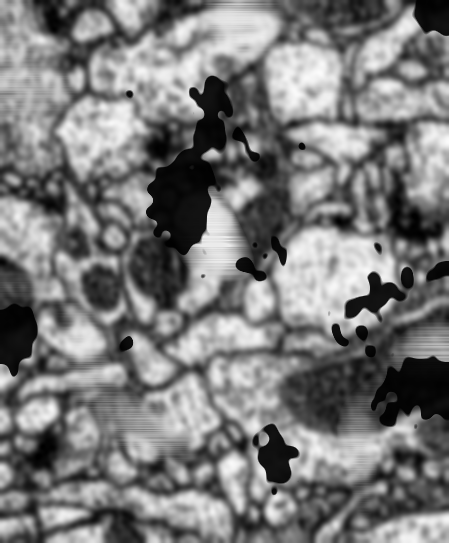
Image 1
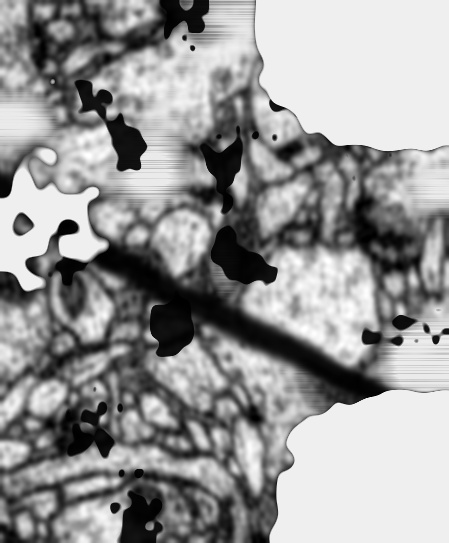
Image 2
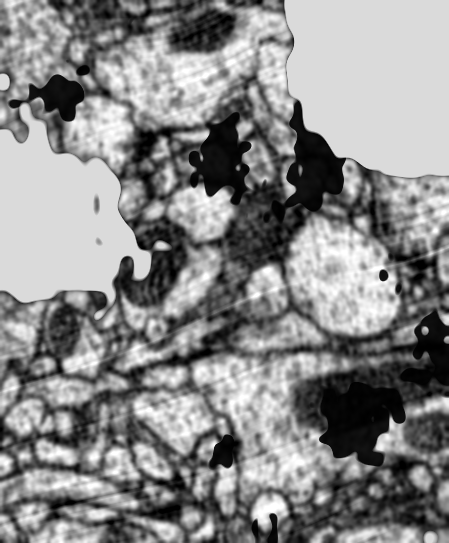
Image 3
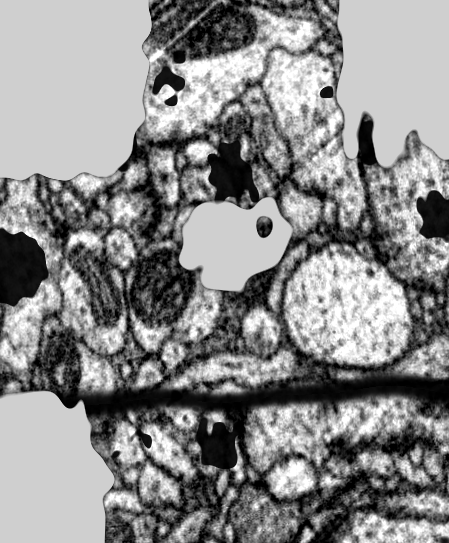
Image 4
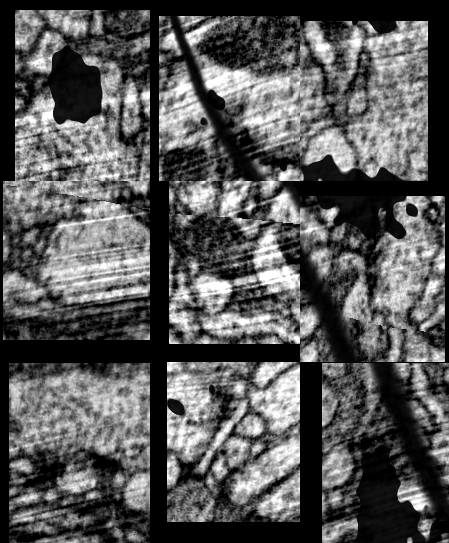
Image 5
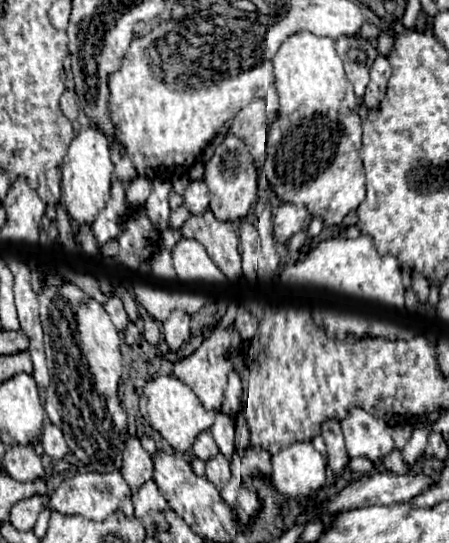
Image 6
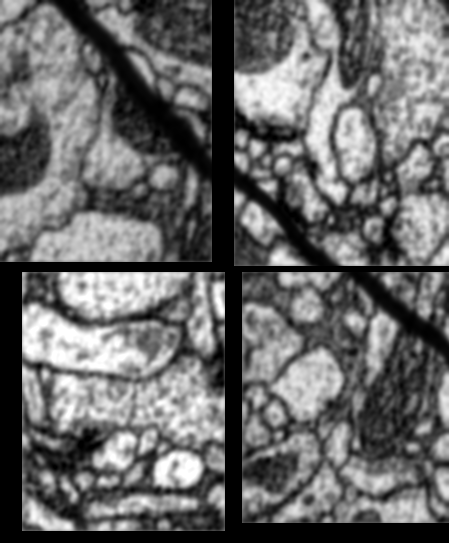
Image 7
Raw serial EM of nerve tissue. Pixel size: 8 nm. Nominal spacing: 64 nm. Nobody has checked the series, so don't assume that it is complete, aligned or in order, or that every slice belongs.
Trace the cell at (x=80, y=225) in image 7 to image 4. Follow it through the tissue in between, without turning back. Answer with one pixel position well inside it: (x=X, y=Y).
(x=342, y=309)

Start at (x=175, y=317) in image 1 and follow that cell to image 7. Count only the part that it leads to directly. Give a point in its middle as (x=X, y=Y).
(x=306, y=309)

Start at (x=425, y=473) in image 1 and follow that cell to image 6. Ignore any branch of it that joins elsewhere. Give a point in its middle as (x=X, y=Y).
(x=436, y=448)

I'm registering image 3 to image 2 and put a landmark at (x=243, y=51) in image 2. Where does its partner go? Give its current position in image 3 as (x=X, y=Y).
(x=246, y=41)

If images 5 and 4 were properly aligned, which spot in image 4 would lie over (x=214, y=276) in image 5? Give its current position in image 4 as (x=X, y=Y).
(x=255, y=318)

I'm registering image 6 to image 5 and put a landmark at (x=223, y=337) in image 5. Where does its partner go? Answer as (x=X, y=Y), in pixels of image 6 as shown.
(x=246, y=340)

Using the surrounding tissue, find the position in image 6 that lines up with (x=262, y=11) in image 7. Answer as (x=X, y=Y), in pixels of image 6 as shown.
(x=179, y=30)

